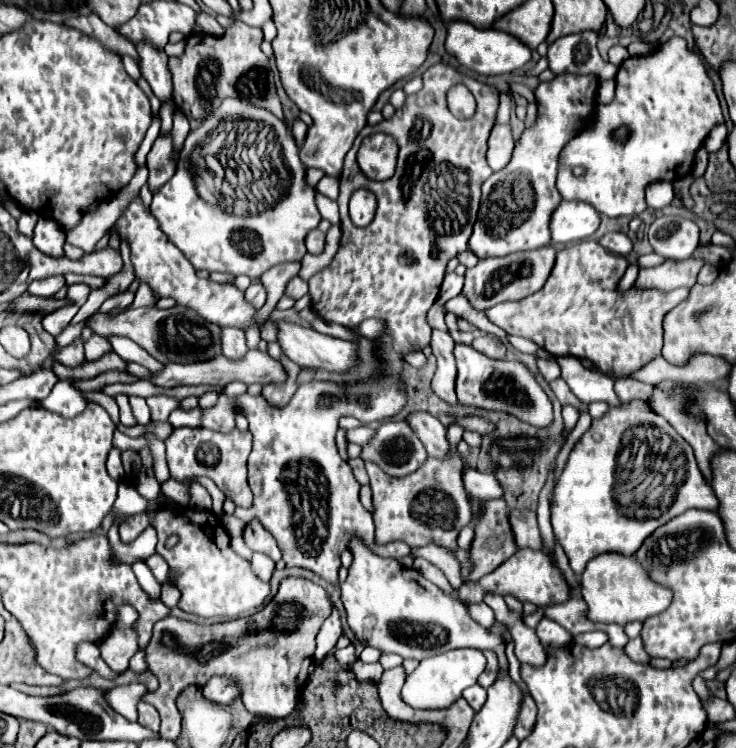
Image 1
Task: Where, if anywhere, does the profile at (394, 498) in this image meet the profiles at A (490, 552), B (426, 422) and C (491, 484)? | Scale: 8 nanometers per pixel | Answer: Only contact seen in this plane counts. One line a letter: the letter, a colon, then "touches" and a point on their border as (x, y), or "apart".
A: touches (469, 566)
B: touches (438, 458)
C: touches (462, 484)

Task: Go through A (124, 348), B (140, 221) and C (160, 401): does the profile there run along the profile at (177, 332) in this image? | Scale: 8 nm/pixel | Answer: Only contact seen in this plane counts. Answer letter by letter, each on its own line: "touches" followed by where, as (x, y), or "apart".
A: touches (139, 345)
B: touches (199, 315)
C: apart

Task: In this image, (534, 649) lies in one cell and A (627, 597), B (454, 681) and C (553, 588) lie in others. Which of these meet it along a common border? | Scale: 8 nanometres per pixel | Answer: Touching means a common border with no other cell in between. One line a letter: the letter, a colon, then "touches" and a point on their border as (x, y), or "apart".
A: apart
B: apart
C: touches (493, 593)

